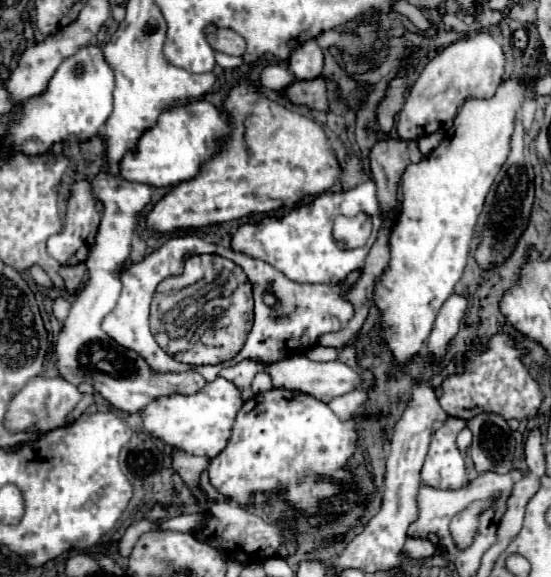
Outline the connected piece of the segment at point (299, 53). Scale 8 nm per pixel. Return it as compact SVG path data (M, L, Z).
M313 39L299 45L289 57L289 69L297 79L315 79L323 69L323 51Z

